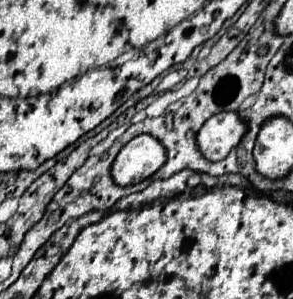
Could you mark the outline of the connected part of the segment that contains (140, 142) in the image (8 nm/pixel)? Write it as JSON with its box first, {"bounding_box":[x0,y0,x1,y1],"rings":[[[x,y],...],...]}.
{"bounding_box":[111,135,165,185],"rings":[[[153,135],[133,137],[115,157],[111,177],[117,185],[135,185],[165,163],[165,147]]]}

